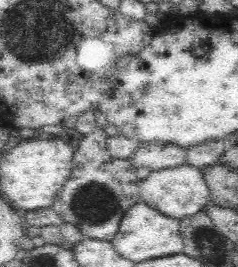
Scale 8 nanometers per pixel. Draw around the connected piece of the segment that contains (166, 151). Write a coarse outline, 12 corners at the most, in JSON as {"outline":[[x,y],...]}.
{"outline":[[144,144],[126,161],[159,171],[185,163],[186,149]]}

